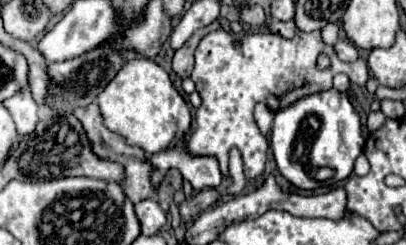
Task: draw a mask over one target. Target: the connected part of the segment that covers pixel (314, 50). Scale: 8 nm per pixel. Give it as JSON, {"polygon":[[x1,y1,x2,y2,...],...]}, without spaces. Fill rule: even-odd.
{"polygon":[[225,30,207,34,195,50,195,68,191,80,203,98,203,106,195,114,195,132,187,140,187,150,193,156,215,156,223,176,229,176,229,150,237,148,243,156,247,182,253,184,265,170,267,162,267,140,259,132,253,110,255,104,265,104,271,112,289,108,297,100,331,90,335,72,345,72,353,84,365,86,369,72,365,60,343,62,337,58,333,46,321,40,321,30,297,32,291,40,271,34,257,32,235,36],[325,52,331,58,331,68,317,70,315,60]]}

